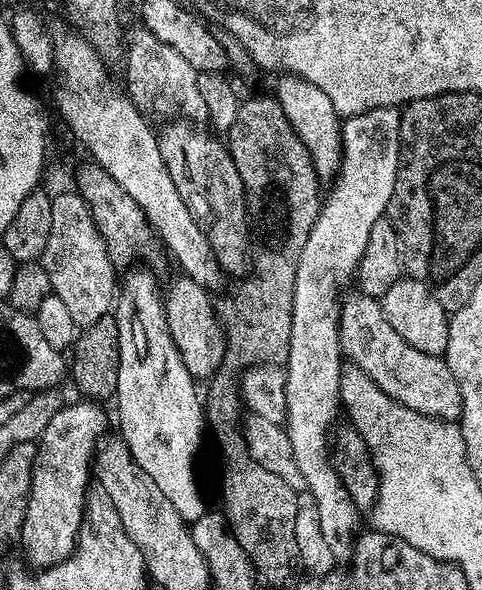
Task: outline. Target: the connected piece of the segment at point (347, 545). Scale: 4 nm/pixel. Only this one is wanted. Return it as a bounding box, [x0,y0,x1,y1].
[285,106,401,562]

